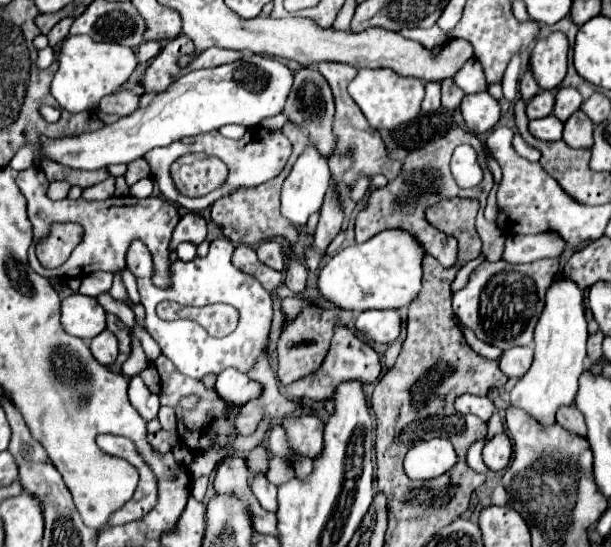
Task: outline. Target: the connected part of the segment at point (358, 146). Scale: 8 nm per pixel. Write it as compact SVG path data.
M325 62L325 64L317 64L319 72L327 78L331 90L333 90L333 96L335 96L335 106L337 106L337 112L335 112L335 122L333 122L333 132L337 136L337 150L335 154L329 158L329 168L331 168L331 176L333 180L341 186L341 184L353 184L359 174L365 174L365 176L375 176L375 174L383 174L387 176L389 180L393 180L399 172L401 172L401 166L399 162L391 162L387 158L387 152L385 152L385 144L379 136L379 132L375 128L369 126L369 122L365 120L363 112L357 108L357 104L353 104L353 98L349 96L347 92L347 86L349 82L353 80L353 76L357 74L357 70L349 64L337 64L337 62Z

